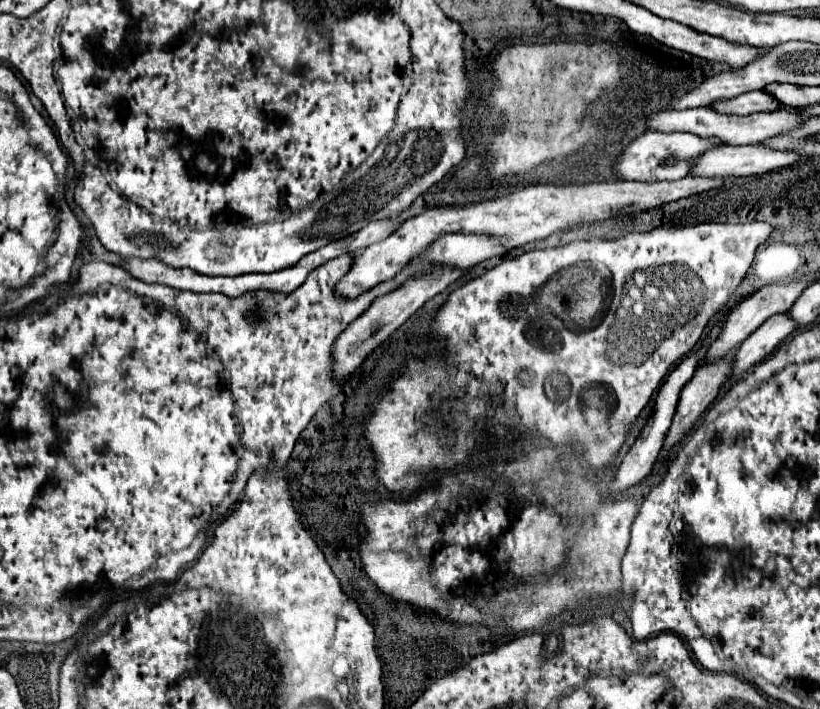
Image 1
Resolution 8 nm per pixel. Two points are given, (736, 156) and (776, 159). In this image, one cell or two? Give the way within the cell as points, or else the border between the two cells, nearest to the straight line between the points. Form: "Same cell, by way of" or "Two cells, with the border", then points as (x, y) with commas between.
Same cell, by way of (756, 158)

